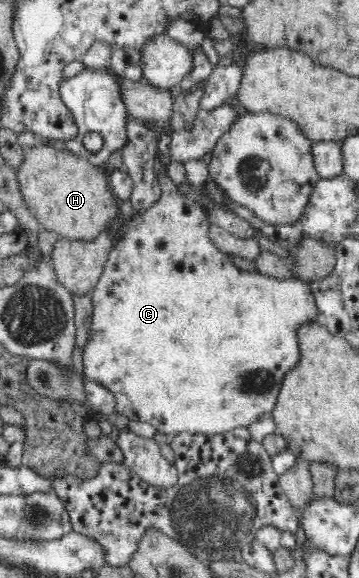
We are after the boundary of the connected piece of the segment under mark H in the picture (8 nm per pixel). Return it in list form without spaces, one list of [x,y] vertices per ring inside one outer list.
[[[38,142],[30,148],[24,148],[24,164],[20,166],[17,180],[24,204],[37,218],[42,229],[57,232],[60,238],[91,243],[95,238],[98,239],[100,234],[114,230],[116,227],[114,218],[118,216],[118,204],[116,197],[109,190],[107,175],[105,167],[94,166],[85,158],[76,156],[64,148],[60,150],[51,143]]]

